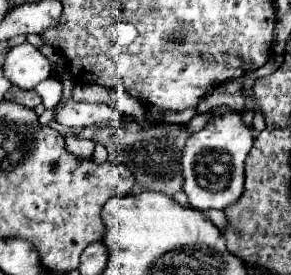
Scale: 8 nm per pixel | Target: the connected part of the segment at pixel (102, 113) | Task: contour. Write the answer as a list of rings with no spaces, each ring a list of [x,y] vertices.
[[[71,81],[65,83],[63,99],[55,113],[55,119],[61,125],[83,129],[83,127],[95,125],[99,121],[111,121],[117,117],[119,117],[119,113],[107,103],[75,103],[75,101],[71,101]]]

